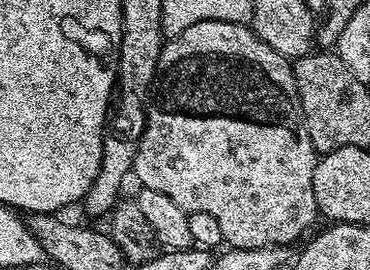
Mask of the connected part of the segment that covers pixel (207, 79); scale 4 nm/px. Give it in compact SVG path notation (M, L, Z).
M198 21L198 25L190 25L190 29L186 29L181 33L181 35L171 36L171 38L165 42L164 48L160 51L160 56L158 57L158 65L160 68L156 71L156 76L152 82L150 98L148 100L148 109L146 112L148 120L144 126L142 137L136 144L136 156L134 157L134 165L131 169L131 174L134 176L134 179L136 175L138 181L137 184L146 189L154 189L157 193L163 193L165 197L170 197L170 201L174 201L177 205L182 205L184 211L211 213L211 215L218 220L218 226L222 229L224 243L227 244L229 248L262 249L263 247L288 247L289 245L292 245L292 242L294 242L295 239L301 238L300 240L303 240L305 236L313 230L311 227L315 225L316 219L318 220L316 202L314 201L314 169L316 168L318 153L310 141L310 133L304 124L304 114L300 108L300 102L298 101L298 89L296 88L296 82L294 81L292 63L281 57L278 53L274 53L274 49L270 49L270 45L266 41L262 41L256 34L254 34L254 32L252 32L251 26L245 25L244 23L231 23L230 21Z

